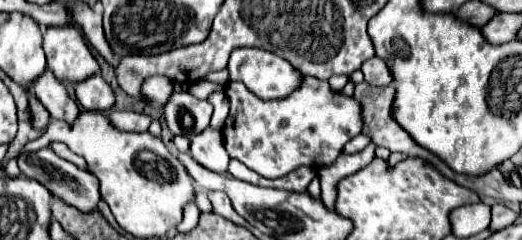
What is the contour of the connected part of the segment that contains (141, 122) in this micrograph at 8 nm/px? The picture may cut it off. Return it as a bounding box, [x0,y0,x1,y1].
[109,110,152,132]

